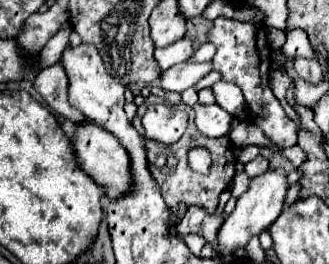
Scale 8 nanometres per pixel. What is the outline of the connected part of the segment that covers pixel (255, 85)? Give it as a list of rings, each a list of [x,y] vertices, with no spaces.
[[[219,16],[213,22],[213,28],[207,34],[207,40],[215,44],[217,52],[211,60],[213,70],[221,74],[221,80],[237,84],[243,90],[245,102],[247,102],[247,114],[249,122],[259,126],[263,134],[277,146],[277,148],[289,148],[297,144],[297,126],[295,122],[285,114],[279,100],[275,98],[271,86],[269,86],[269,72],[271,72],[271,46],[267,42],[265,26],[261,22],[241,22]]]

